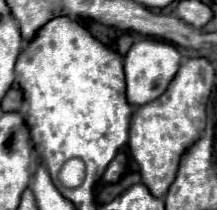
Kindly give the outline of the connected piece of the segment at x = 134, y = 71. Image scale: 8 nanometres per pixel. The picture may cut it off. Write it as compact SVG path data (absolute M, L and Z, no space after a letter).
M154 39L136 41L124 57L124 75L126 75L126 99L130 105L134 103L150 103L166 91L170 79L174 79L174 71L180 67L180 53L170 43L160 43Z

